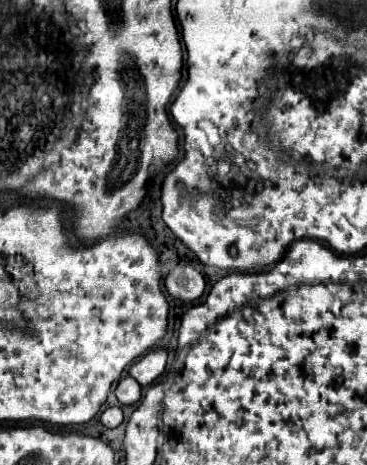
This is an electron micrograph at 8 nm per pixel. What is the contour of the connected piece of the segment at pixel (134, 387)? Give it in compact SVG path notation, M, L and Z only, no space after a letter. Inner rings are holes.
M125 376L125 378L119 380L115 394L117 394L117 400L123 406L133 406L133 404L137 404L141 400L141 386L137 384L135 378Z

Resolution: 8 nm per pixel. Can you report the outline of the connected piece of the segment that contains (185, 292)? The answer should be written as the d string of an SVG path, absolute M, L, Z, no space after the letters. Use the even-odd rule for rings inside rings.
M177 266L165 278L165 288L179 300L197 300L205 290L205 280L193 266Z

